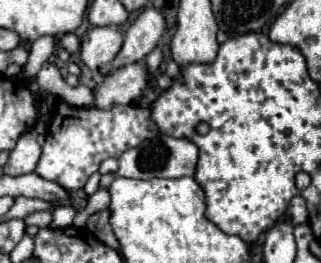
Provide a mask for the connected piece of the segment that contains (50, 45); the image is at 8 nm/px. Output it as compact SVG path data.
M38 37L32 45L32 51L30 51L30 57L28 57L28 63L24 67L24 73L28 77L36 77L36 73L40 71L42 63L46 63L50 59L50 55L56 51L56 45L54 45L54 37Z

